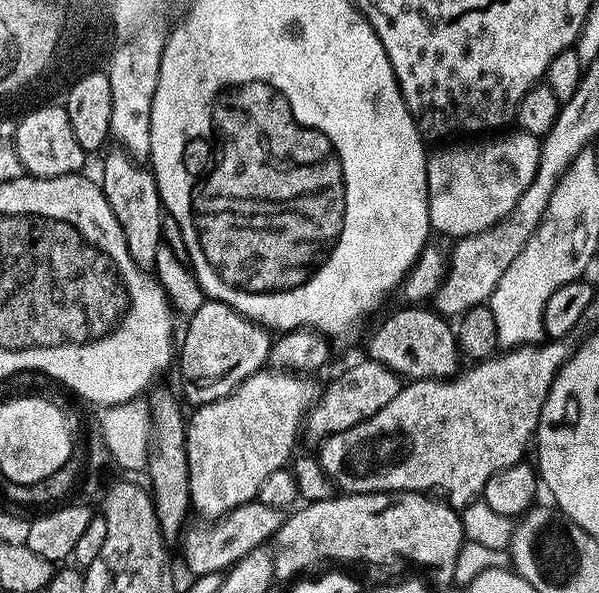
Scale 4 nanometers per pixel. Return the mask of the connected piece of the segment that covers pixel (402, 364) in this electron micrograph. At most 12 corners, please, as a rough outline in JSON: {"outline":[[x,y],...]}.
{"outline":[[402,309],[371,335],[369,360],[432,381],[460,369],[455,326]]}

